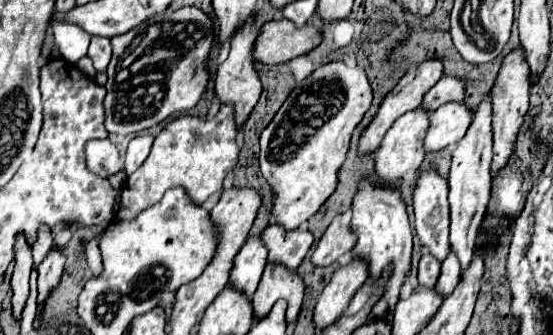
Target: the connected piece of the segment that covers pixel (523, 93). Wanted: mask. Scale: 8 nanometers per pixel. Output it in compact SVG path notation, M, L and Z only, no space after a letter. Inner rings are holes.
M521 47L503 59L503 67L493 85L493 163L491 177L495 177L511 159L515 151L515 139L523 125L523 117L529 109L529 67L521 57Z

